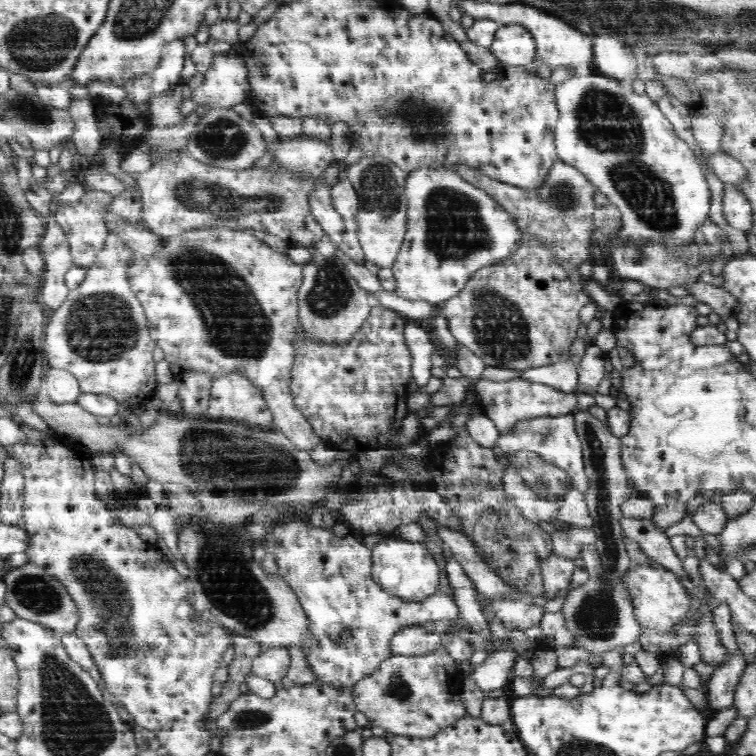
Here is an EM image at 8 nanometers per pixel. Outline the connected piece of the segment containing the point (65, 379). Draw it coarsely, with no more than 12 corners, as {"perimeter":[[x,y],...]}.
{"perimeter":[[47,368],[43,394],[56,405],[74,403],[82,394],[78,381]]}

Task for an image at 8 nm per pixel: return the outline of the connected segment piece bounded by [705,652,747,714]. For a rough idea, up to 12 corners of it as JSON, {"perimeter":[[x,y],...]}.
{"perimeter":[[729,654],[705,694],[709,714],[730,706],[746,659]]}

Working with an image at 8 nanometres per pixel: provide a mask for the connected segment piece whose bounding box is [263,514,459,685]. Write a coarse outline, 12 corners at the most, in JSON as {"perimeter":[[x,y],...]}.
{"perimeter":[[284,517],[264,550],[306,613],[317,679],[351,685],[459,608],[389,594],[352,536]]}

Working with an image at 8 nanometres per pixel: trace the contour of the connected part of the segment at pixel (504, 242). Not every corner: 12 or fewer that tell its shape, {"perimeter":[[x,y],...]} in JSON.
{"perimeter":[[456,172],[406,174],[391,271],[404,300],[442,308],[523,234]]}

